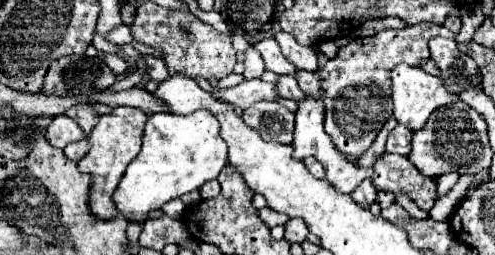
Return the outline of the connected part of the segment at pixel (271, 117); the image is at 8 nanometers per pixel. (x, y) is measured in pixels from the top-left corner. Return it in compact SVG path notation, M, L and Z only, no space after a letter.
M257 103L243 111L243 119L265 141L275 141L275 143L293 141L295 115L281 103Z

